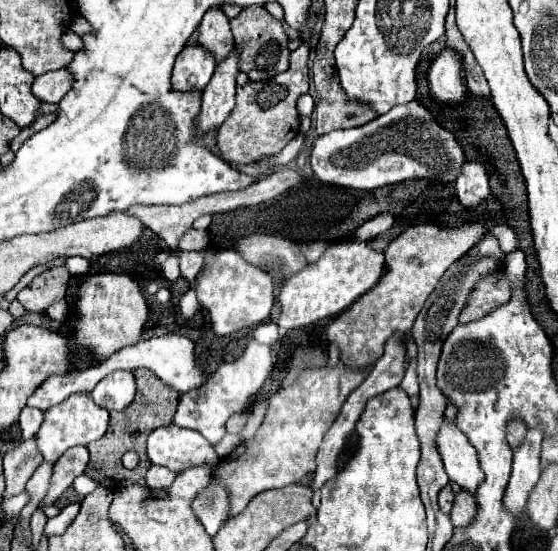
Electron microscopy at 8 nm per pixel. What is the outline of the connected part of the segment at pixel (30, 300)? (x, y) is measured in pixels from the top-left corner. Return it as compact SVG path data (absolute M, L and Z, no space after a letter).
M54 267L30 281L26 289L18 293L18 301L26 311L44 313L52 303L60 301L66 295L70 273L66 267Z

